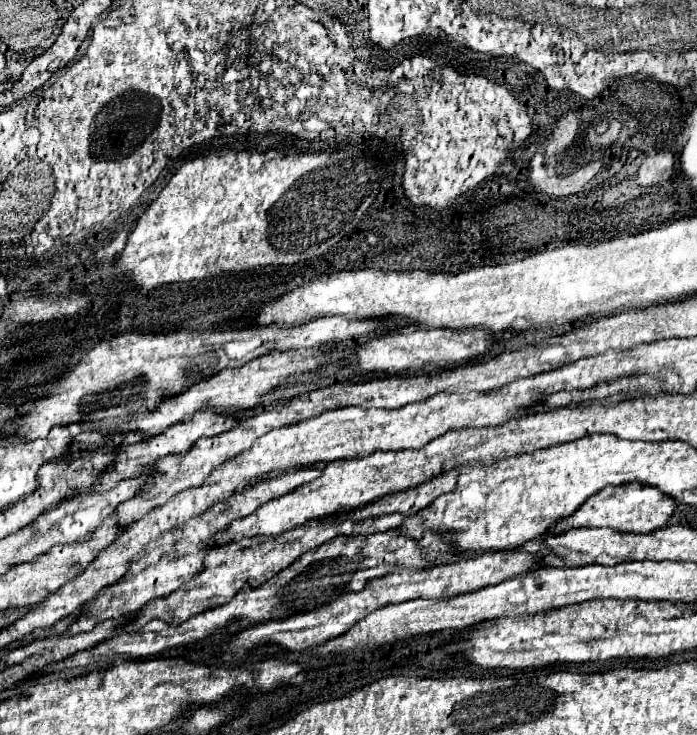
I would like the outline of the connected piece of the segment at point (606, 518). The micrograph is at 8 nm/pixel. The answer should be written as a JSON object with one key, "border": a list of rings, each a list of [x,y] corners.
{"border":[[[620,485],[618,489],[602,489],[590,501],[584,501],[578,511],[574,511],[570,517],[560,519],[552,533],[564,533],[568,529],[578,529],[578,527],[612,527],[628,533],[650,533],[654,529],[660,529],[668,523],[676,509],[674,497],[662,493],[660,489],[650,489],[650,485]]]}

